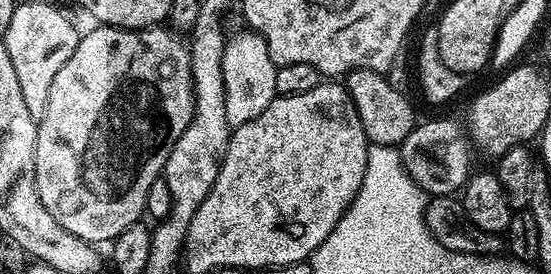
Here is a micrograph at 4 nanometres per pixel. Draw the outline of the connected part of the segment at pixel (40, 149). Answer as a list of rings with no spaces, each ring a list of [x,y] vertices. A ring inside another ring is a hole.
[[[98,24],[81,35],[76,44],[76,52],[64,60],[60,72],[52,76],[52,88],[48,88],[48,104],[44,104],[44,112],[37,119],[38,143],[34,148],[34,183],[40,196],[40,204],[48,212],[52,212],[52,220],[64,224],[72,236],[80,236],[80,240],[95,244],[113,243],[120,232],[124,232],[130,226],[143,217],[146,208],[148,188],[152,188],[152,180],[156,180],[165,171],[166,161],[170,155],[171,143],[162,138],[153,138],[150,134],[163,134],[167,140],[176,139],[182,135],[184,128],[194,115],[194,85],[190,80],[190,53],[185,41],[178,42],[179,35],[169,28],[161,25],[148,26],[144,30],[123,30],[121,26],[108,26]]]

